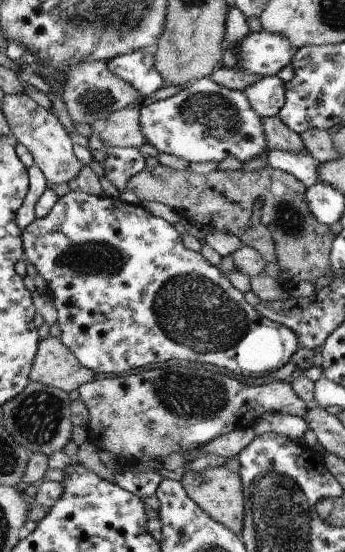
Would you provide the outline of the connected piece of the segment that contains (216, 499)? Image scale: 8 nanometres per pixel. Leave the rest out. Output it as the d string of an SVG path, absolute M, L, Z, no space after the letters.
M220 465L219 467L210 467L201 471L185 471L180 482L187 495L210 518L240 535L245 512L243 486L238 473L228 469L225 465Z

